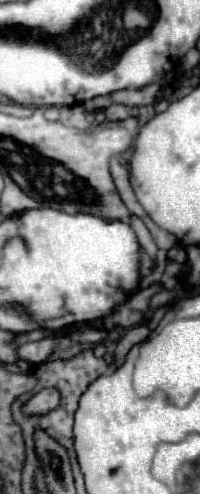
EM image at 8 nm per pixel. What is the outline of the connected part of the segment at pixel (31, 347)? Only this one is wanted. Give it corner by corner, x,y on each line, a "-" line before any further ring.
45,337
41,341
25,343
19,347
19,359
27,359
29,363
39,365
49,357
49,353
57,347
57,343
59,343
57,337

